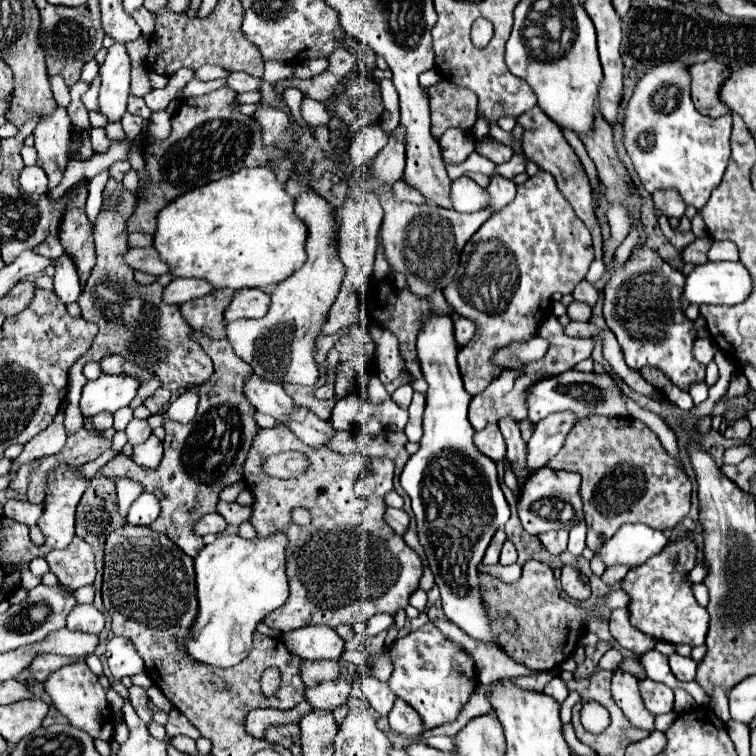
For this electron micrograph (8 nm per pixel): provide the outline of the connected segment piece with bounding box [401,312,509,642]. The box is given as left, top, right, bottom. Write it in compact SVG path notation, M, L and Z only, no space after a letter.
M431 312L421 324L417 334L417 358L423 378L437 378L437 384L429 384L429 388L431 398L441 398L441 408L431 410L425 422L425 450L409 458L401 474L401 486L411 498L419 540L441 590L445 616L469 636L495 642L477 590L477 564L497 528L509 520L509 504L499 488L495 462L473 444L475 430L467 420L471 396L467 396L463 388L457 366L457 342L449 314Z

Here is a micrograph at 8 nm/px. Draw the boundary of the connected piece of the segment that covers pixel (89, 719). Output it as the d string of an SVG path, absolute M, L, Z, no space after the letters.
M77 662L77 664L69 664L69 666L59 668L51 676L47 676L45 688L51 694L57 710L63 716L67 716L71 726L87 732L93 740L111 742L111 738L113 738L113 716L111 714L113 712L105 700L103 686L99 684L97 676L89 670L89 666L85 662Z

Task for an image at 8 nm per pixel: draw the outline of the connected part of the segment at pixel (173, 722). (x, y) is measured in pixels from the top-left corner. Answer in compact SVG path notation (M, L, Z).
M173 710L173 712L169 712L169 720L167 720L167 738L171 740L177 734L185 734L193 740L197 740L201 736L199 730L179 710Z

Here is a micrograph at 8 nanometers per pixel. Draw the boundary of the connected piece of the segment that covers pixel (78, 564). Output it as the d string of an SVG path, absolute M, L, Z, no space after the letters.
M77 536L71 540L67 548L49 552L45 560L49 562L51 572L59 578L63 588L71 592L81 586L89 586L95 580L93 550L85 540Z

